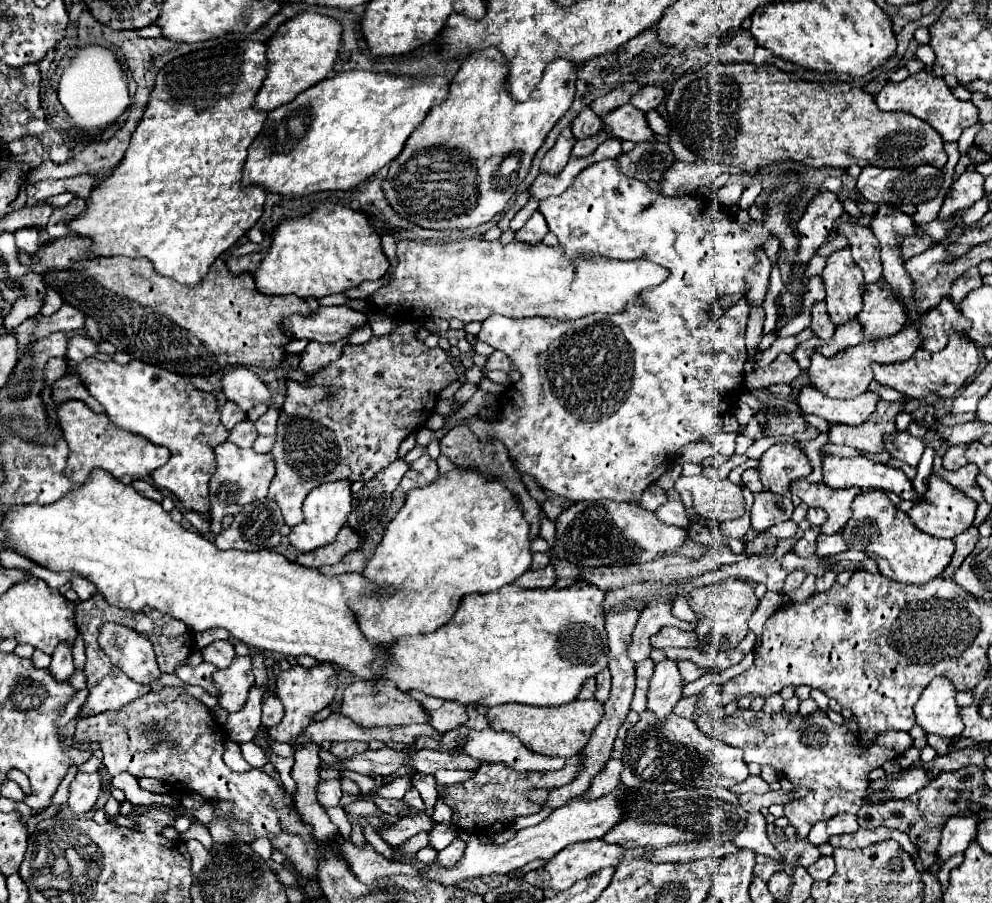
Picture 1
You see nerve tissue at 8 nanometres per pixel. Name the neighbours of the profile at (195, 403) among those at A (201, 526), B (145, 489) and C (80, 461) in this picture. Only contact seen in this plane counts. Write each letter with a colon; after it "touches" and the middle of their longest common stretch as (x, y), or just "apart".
A: touches (197, 512)
B: touches (158, 488)
C: touches (141, 436)

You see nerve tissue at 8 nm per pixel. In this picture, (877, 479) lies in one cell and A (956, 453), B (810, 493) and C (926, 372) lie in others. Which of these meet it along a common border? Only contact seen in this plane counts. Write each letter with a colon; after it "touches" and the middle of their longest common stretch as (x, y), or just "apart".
A: apart
B: touches (841, 488)
C: apart

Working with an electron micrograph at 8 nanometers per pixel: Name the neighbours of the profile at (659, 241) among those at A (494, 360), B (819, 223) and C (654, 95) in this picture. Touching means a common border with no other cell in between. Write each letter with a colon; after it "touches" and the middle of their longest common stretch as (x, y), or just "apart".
A: touches (507, 356)
B: touches (798, 242)
C: apart

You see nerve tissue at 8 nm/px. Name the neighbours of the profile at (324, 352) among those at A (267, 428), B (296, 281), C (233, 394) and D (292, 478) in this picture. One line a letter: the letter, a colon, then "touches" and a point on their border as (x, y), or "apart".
A: apart
B: apart
C: apart
D: touches (328, 362)

